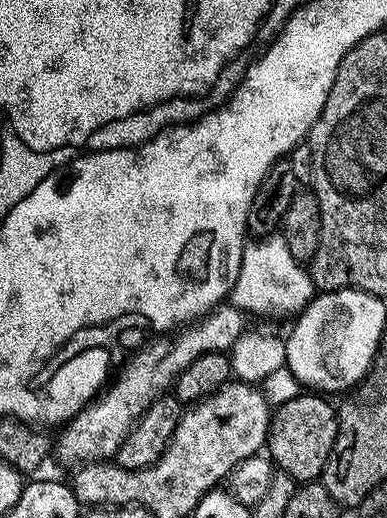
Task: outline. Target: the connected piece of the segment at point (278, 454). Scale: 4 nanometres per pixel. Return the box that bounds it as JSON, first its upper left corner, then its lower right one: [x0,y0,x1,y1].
[268,393,338,484]

